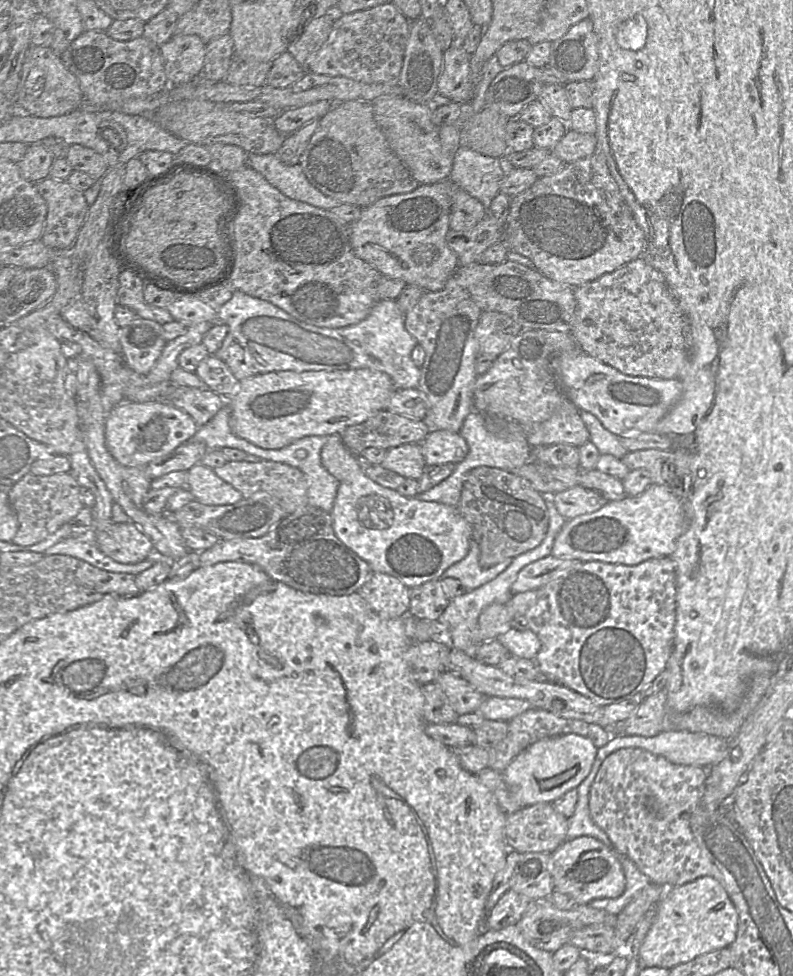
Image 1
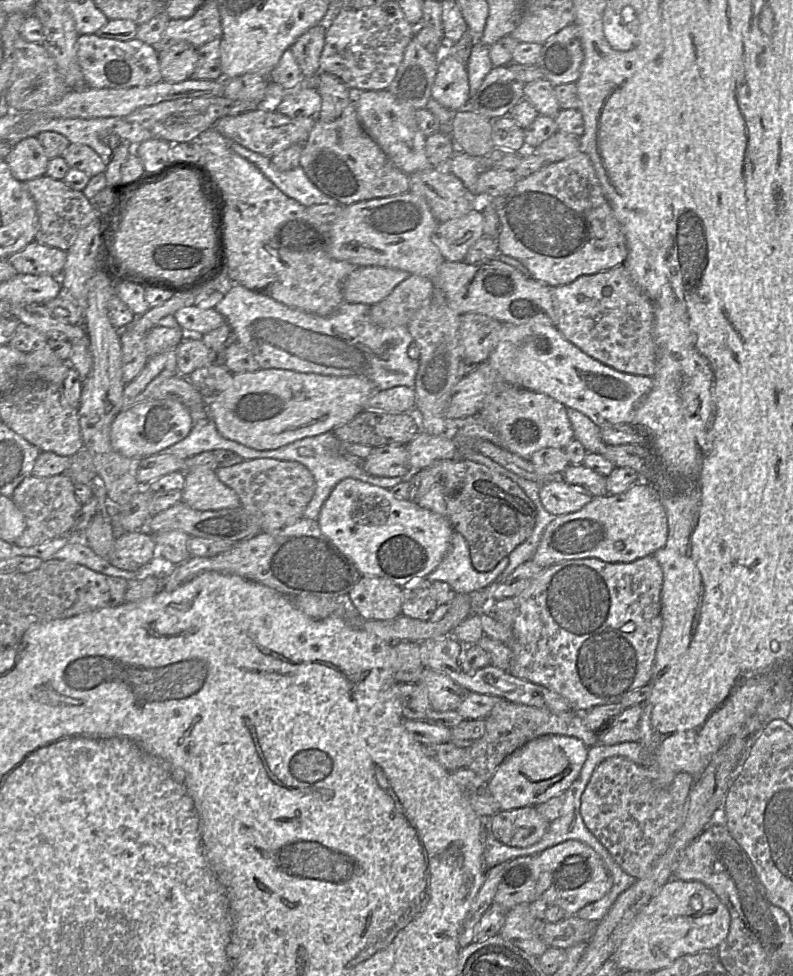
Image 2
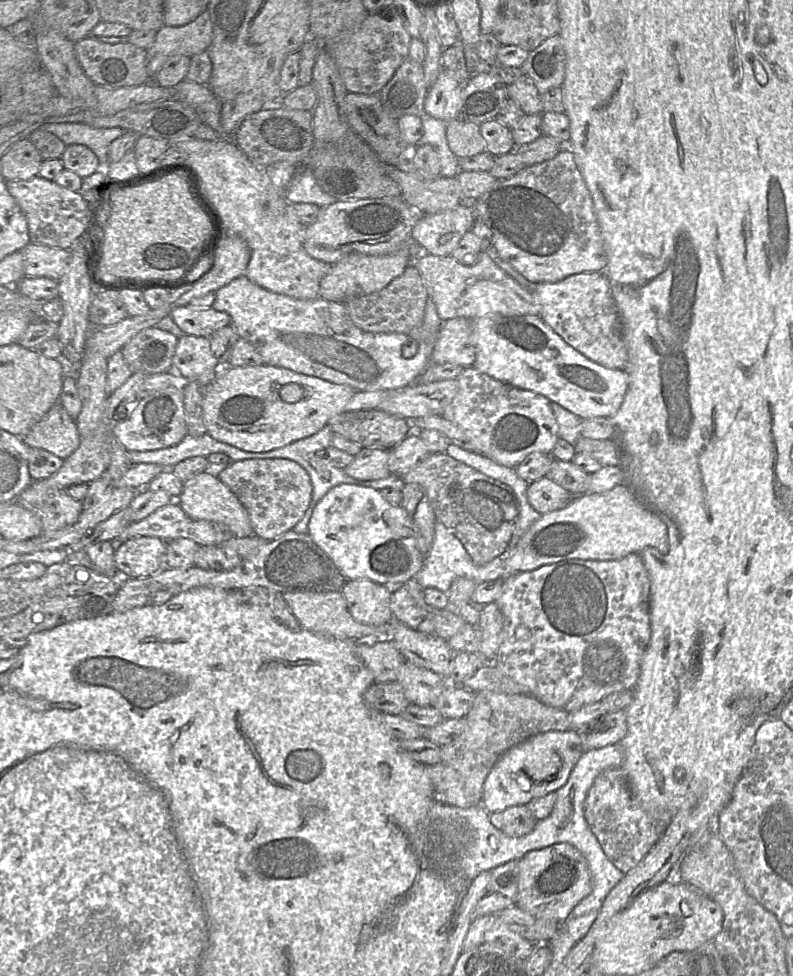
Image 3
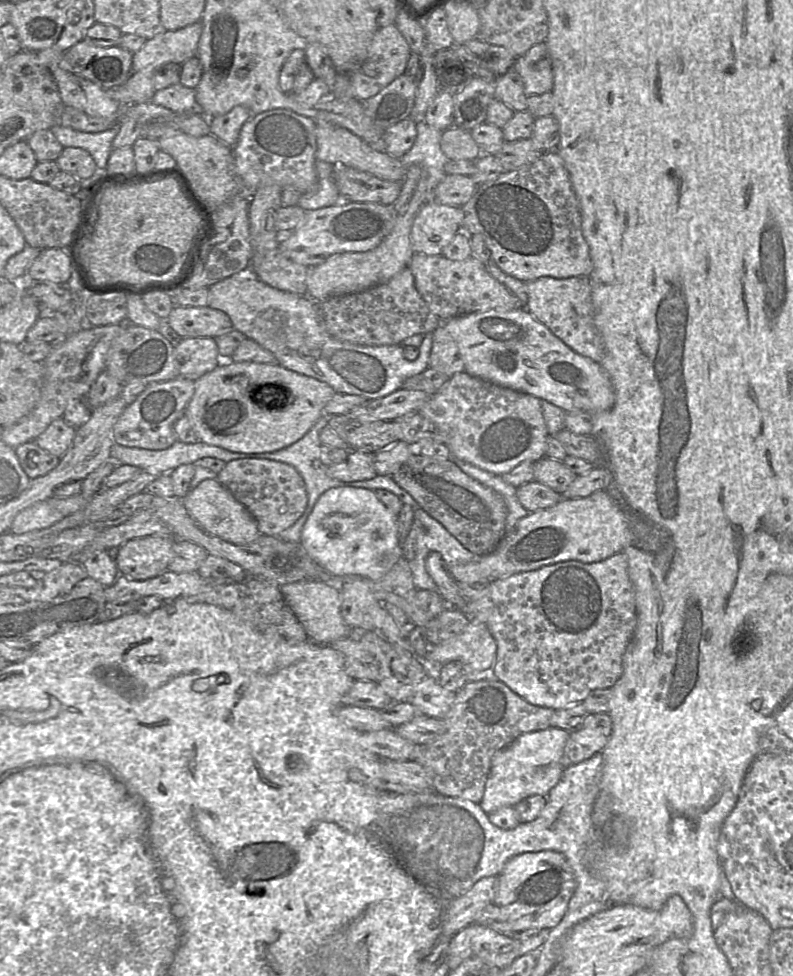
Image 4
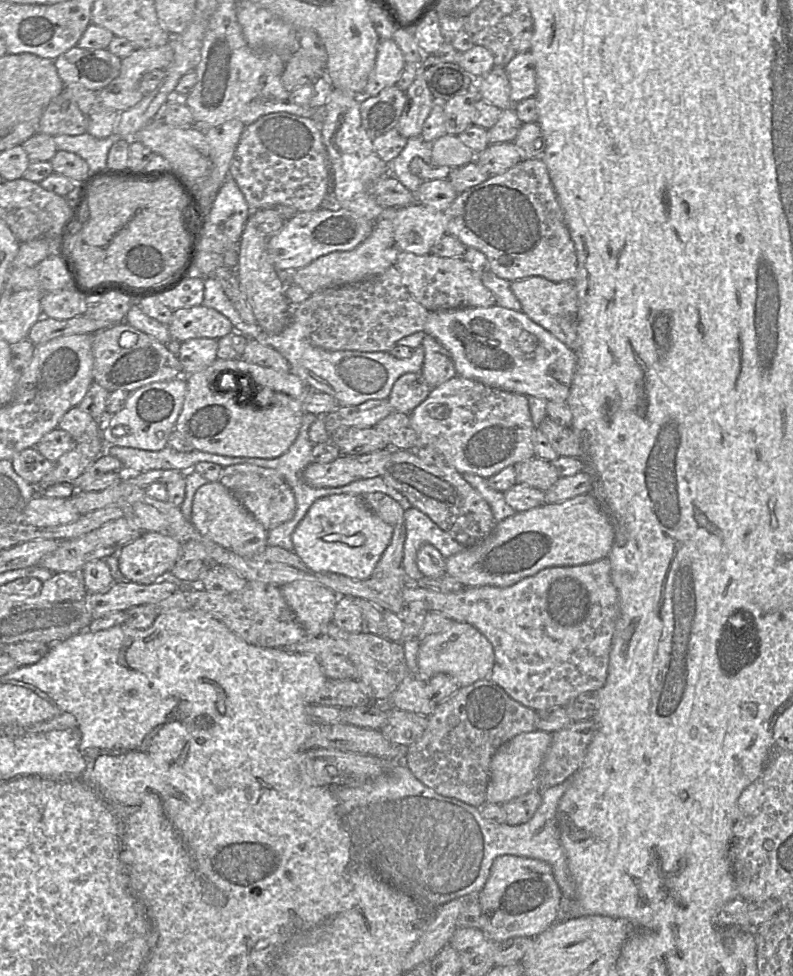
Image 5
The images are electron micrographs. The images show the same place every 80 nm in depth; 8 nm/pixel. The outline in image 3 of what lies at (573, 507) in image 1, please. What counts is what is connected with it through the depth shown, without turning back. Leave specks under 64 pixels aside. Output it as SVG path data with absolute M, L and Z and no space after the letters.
M547 477L530 482L526 496L531 507L541 515L566 507L574 497Z

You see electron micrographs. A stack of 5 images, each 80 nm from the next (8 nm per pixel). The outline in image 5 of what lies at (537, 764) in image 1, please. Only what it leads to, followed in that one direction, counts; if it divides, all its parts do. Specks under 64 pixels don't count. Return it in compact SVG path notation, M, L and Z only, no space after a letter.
M540 730L514 736L501 745L490 762L490 776L486 787L485 802L502 804L530 791L537 791L539 767L551 744L552 734Z

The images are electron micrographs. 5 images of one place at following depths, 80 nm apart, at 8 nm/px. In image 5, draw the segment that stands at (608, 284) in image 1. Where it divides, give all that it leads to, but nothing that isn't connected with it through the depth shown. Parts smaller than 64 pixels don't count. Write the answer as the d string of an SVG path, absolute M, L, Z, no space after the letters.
M531 276L512 281L510 288L520 302L522 312L569 349L577 349L578 297L572 281L552 282L540 276Z

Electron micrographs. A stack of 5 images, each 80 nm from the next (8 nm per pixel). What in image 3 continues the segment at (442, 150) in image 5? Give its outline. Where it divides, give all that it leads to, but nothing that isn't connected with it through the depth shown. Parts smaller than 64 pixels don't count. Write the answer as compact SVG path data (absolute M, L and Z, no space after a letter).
M453 119L447 122L446 139L451 152L458 158L472 157L487 150L480 125Z

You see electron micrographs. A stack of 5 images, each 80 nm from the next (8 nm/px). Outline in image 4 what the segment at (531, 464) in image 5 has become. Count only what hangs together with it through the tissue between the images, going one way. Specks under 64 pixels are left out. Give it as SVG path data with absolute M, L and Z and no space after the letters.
M543 457L534 462L534 481L562 494L575 480L576 475L562 461Z

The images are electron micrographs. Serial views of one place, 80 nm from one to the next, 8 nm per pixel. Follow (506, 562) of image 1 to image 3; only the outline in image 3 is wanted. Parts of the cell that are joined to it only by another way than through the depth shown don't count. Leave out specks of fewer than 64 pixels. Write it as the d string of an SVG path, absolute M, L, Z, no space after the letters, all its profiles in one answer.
M436 520L434 537L423 566L416 574L417 581L423 588L436 588L447 592L457 578L467 578L476 585L504 576L505 553L484 565L475 564L460 540L443 523Z

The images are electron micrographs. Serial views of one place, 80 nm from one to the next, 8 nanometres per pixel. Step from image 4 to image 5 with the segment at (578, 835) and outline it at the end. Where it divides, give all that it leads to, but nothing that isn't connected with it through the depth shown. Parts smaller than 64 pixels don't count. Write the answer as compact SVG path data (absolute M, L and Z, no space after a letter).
M397 760L390 770L373 780L331 788L350 834L354 855L372 866L383 879L410 894L423 905L438 908L454 899L479 893L489 877L493 861L502 855L547 862L552 867L563 898L574 898L576 884L568 867L557 824L558 802L569 785L570 779L566 779L541 792L542 801L534 815L529 821L519 825L489 822L481 816L477 807L437 794L416 779L403 760Z

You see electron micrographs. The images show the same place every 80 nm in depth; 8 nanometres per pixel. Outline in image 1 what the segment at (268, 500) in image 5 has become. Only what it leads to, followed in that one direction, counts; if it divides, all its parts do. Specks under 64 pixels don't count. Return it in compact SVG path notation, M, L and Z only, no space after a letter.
M262 460L260 462L233 461L213 469L214 473L238 490L243 498L264 491L279 499L289 515L307 504L308 485L305 475L297 468L284 463Z

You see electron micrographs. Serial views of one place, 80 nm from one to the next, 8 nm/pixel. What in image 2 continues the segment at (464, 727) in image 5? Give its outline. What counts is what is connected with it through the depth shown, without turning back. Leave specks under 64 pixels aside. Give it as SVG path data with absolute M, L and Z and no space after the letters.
M499 700L485 720L483 736L469 747L471 762L466 767L481 780L488 782L497 767L525 743L543 735L567 735L581 739L588 747L598 744L598 732L589 729L580 714L574 711L552 712L550 710Z

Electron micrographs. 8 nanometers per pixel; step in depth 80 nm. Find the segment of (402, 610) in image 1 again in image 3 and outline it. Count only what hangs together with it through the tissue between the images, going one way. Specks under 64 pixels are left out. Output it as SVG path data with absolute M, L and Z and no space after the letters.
M359 578L347 580L341 591L356 621L379 626L394 618L390 608L391 587Z

